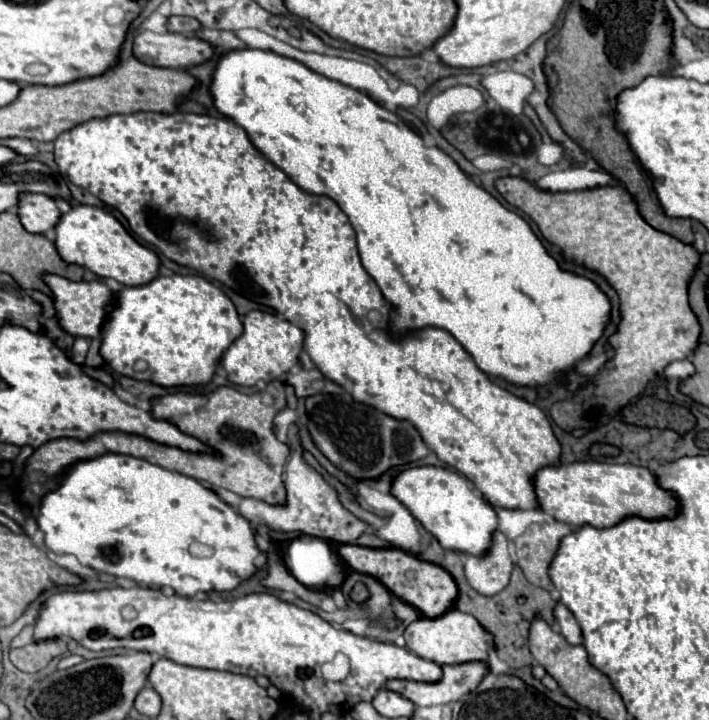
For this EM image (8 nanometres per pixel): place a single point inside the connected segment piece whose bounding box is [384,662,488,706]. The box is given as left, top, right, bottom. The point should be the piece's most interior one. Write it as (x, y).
(459, 679)

